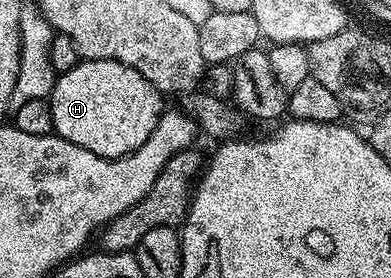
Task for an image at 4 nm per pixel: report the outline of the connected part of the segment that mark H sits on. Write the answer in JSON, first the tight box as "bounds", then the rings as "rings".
{"bounds":[49,59,164,160],"rings":[[[79,59],[75,68],[61,73],[54,81],[54,88],[49,94],[53,135],[64,138],[76,146],[84,146],[84,150],[92,150],[92,154],[115,160],[135,152],[156,130],[156,122],[164,111],[164,96],[142,74],[130,66],[118,61]]]}

